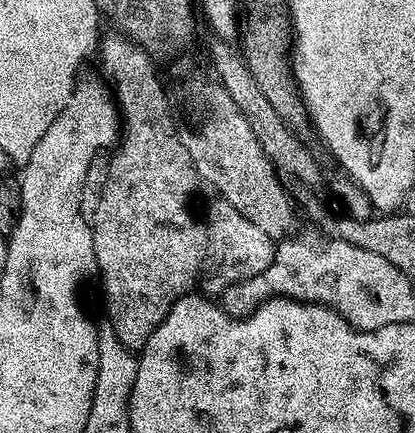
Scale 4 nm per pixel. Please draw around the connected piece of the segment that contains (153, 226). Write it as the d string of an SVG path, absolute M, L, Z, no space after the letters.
M102 34L99 39L100 74L119 112L119 138L111 151L113 156L105 171L105 184L101 187L101 200L97 203L93 223L91 219L93 261L96 274L101 274L101 299L109 318L107 325L115 329L115 337L119 337L125 347L140 349L145 346L147 337L155 333L163 317L167 317L176 299L192 288L189 286L193 278L195 283L202 274L209 254L209 232L198 212L196 215L192 211L193 190L199 184L199 176L185 148L182 132L177 132L173 124L162 76L161 79L157 76L149 61L150 52L141 44L126 35L112 34Z

